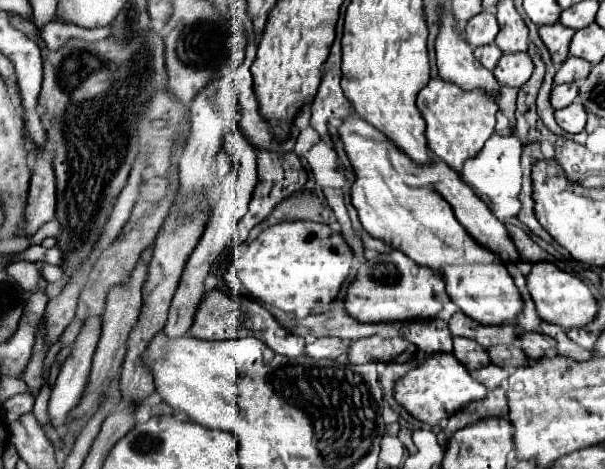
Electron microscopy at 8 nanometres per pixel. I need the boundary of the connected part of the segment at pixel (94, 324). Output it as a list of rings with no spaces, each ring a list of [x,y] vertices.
[[[97,316],[87,318],[87,322],[73,344],[69,358],[61,366],[57,382],[51,390],[49,416],[51,416],[53,426],[65,424],[69,410],[73,410],[73,406],[77,406],[77,400],[81,400],[83,388],[89,380],[91,358],[97,348],[99,336],[101,336],[101,318],[97,318]]]

